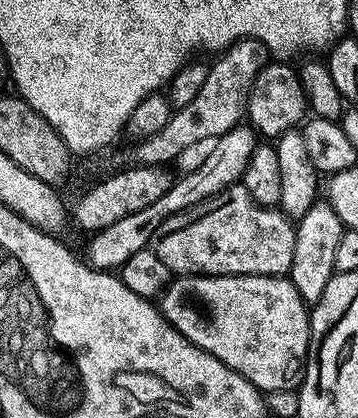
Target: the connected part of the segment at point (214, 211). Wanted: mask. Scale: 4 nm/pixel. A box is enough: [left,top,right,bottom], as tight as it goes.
[150,182,296,276]

